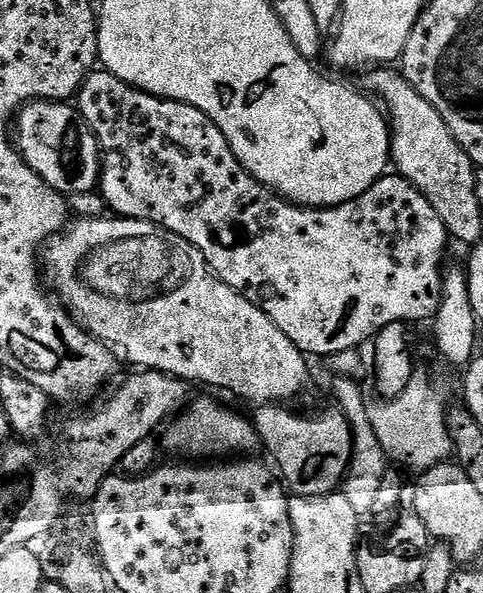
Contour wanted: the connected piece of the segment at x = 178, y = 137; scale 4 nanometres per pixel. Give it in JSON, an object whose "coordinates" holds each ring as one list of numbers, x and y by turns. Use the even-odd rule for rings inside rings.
{"coordinates":[[94,71,77,92,75,108,97,136,97,143,101,147,99,194,117,212,114,214,121,219,153,221,159,227,187,239,187,243,191,243,205,256,205,262,218,279,237,293,242,293,251,303,255,303,255,307,259,307,259,311,263,311,263,315,267,315,267,319,271,319,271,323,275,323,275,327,279,327,279,331,283,331,283,335,287,335,287,339,291,339,291,343,295,343,295,347,299,347,310,358,332,359,336,353,361,347,364,341,372,342,377,333,383,331,388,324,410,323,409,321,429,323,439,311,445,282,441,264,445,261,445,248,451,245,451,238,445,230,445,224,435,215,435,207,431,207,425,196,404,177,386,175,377,180,366,193,347,203,330,209,307,209,304,205,295,205,292,201,285,200,263,183,256,181,239,163,239,159,235,159,227,139,219,131,219,127,215,127,212,119,187,103,152,97,150,93,121,81,114,73]]}

